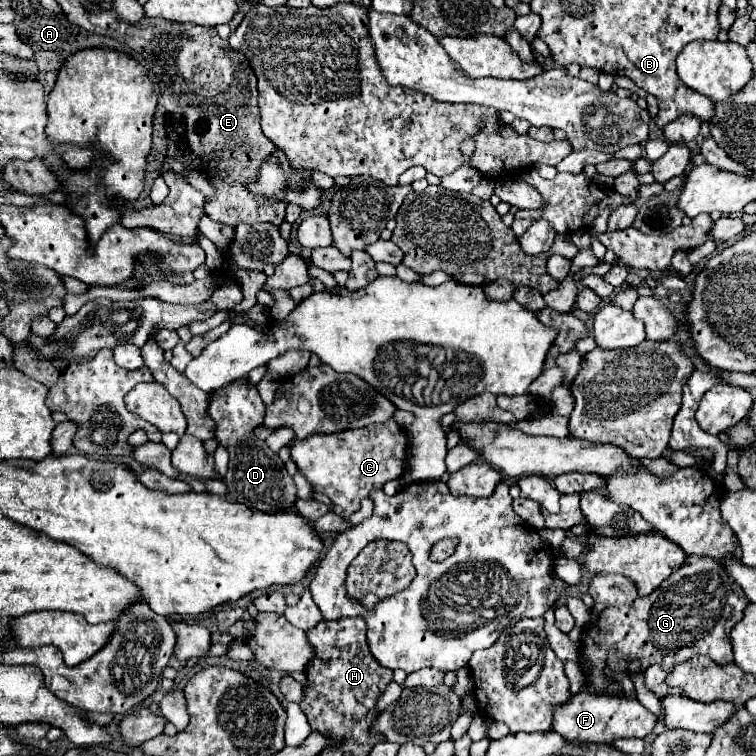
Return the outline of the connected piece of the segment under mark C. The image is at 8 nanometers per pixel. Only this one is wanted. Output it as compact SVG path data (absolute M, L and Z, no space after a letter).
M388 419L386 423L378 423L378 425L364 427L364 429L340 431L336 435L312 435L312 439L304 439L304 441L296 439L292 445L290 457L294 459L294 463L298 465L302 475L308 479L312 489L328 495L328 499L332 501L332 511L336 515L348 519L352 513L358 511L360 501L364 497L368 497L368 493L372 489L382 489L386 481L402 477L402 473L406 469L406 449L408 449L408 437L406 437L404 429L394 419Z

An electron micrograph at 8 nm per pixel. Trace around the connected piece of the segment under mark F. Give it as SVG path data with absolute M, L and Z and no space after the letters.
M574 695L564 707L556 709L554 731L564 739L576 743L596 743L596 741L614 741L620 737L638 737L644 739L652 733L656 725L656 715L642 707L636 699L626 697L606 697L606 695Z

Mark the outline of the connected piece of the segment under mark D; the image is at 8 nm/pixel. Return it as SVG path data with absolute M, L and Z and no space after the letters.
M238 379L236 383L230 383L228 387L222 387L212 393L210 417L216 421L216 439L220 445L224 445L230 453L228 473L224 477L224 483L228 487L228 499L240 501L248 505L250 509L262 511L262 513L280 513L288 511L296 501L296 487L292 477L286 473L286 467L278 453L270 451L262 439L254 437L254 429L262 425L266 407L256 391L256 387L248 385L246 379Z

